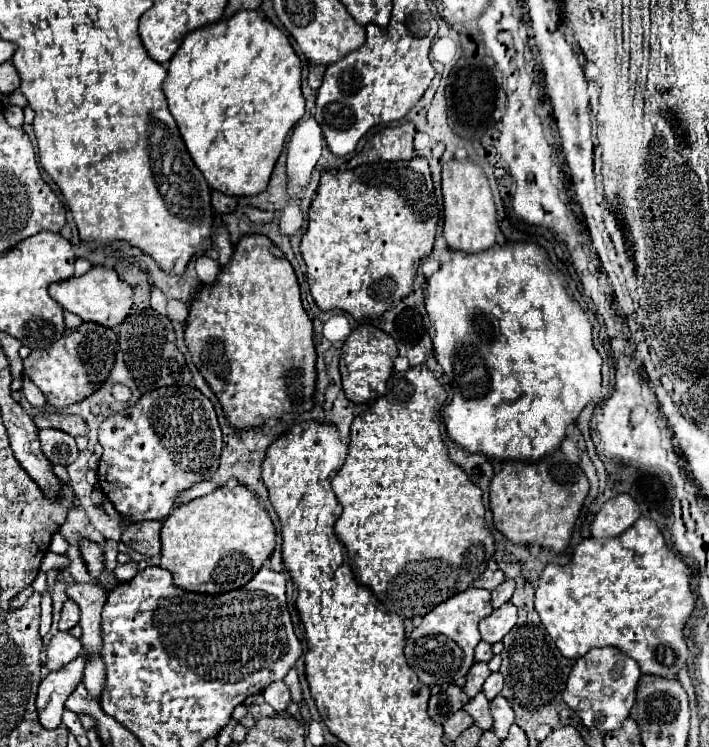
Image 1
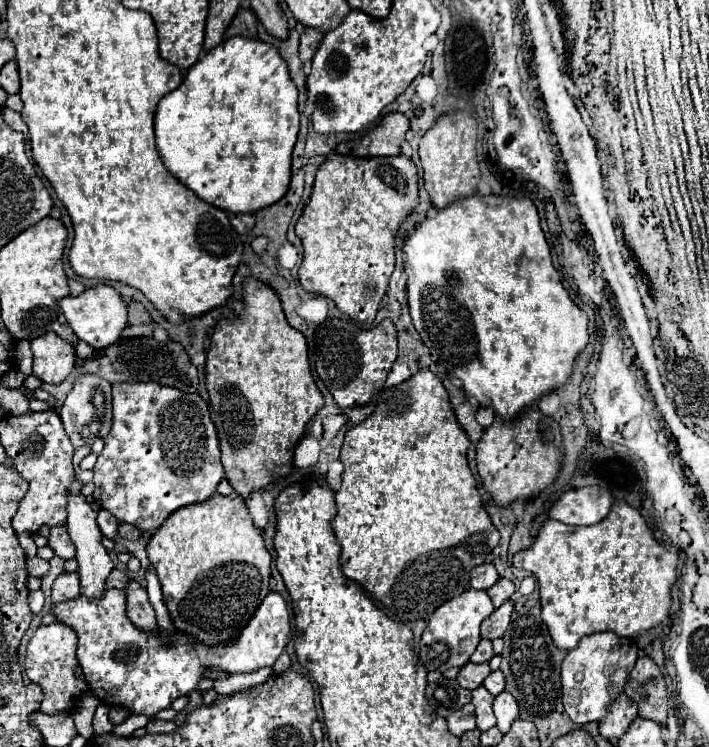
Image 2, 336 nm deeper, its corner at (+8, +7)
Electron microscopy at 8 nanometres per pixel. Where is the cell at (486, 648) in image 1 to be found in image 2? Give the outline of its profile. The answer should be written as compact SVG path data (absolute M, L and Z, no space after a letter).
M481 639L475 653L471 655L471 661L473 663L483 663L483 661L489 661L493 657L493 647L491 647L491 641L489 639Z

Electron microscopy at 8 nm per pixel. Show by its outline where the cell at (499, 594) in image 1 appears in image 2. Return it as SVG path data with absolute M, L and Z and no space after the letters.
M499 579L493 587L487 589L487 593L489 593L495 607L499 607L503 601L507 601L513 595L513 591L515 591L515 585L509 579Z

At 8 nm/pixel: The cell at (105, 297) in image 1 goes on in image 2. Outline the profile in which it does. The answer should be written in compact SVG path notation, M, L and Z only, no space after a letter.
M105 283L89 287L77 297L71 297L71 295L63 297L57 301L57 305L63 309L63 315L71 325L71 329L75 331L75 335L87 341L93 349L105 349L107 345L115 343L127 325L127 305L119 297L119 293Z

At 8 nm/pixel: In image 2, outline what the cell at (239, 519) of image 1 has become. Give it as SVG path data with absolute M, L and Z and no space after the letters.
M213 495L199 505L187 505L177 509L167 521L151 535L147 543L149 561L161 581L163 599L169 609L171 621L179 631L191 633L199 637L205 645L227 643L243 625L247 625L247 617L255 611L255 605L269 591L271 577L271 555L265 549L261 529L249 517L245 501L241 497L225 497Z

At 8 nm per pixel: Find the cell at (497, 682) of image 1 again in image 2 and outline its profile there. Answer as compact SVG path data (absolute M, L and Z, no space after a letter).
M491 671L491 673L485 677L483 687L485 687L491 695L499 695L499 693L505 689L505 679L503 679L503 673L501 673L501 671Z

